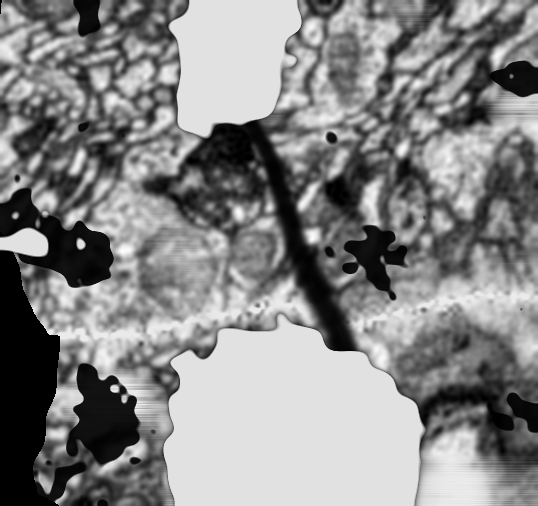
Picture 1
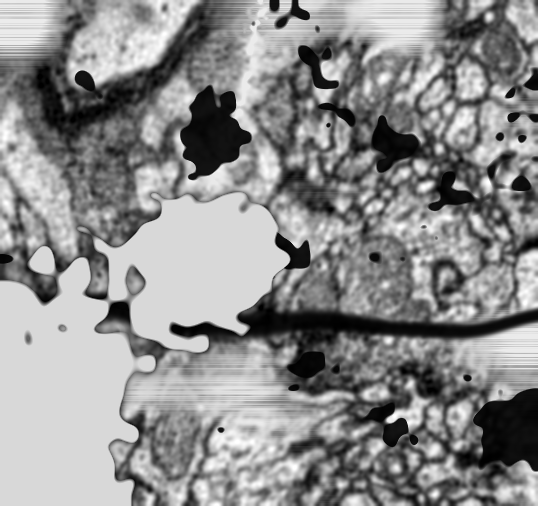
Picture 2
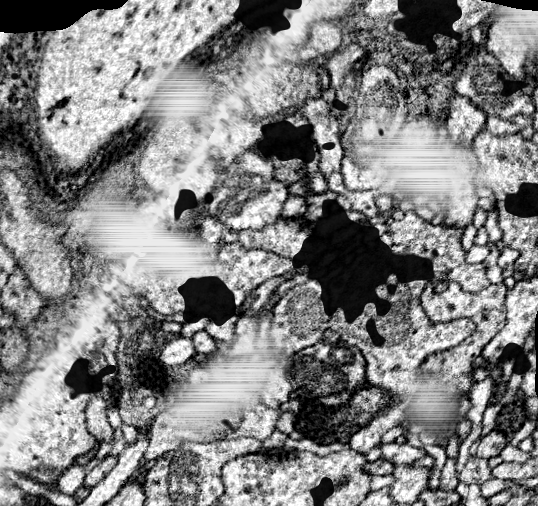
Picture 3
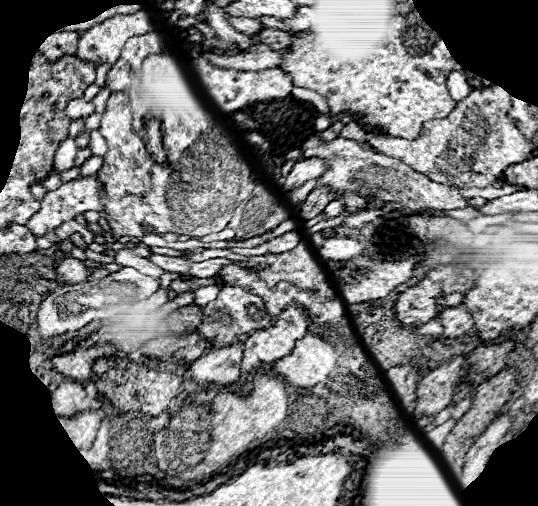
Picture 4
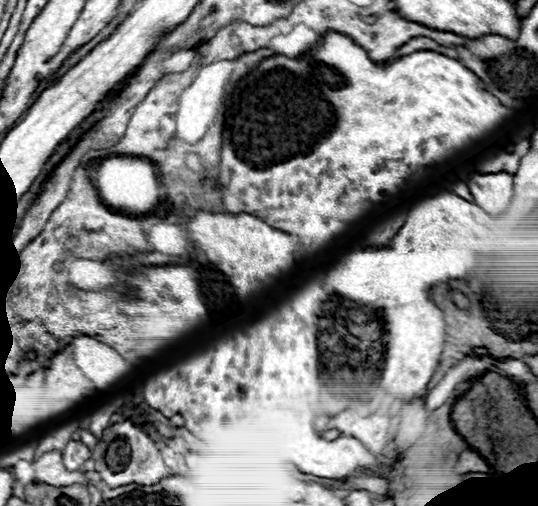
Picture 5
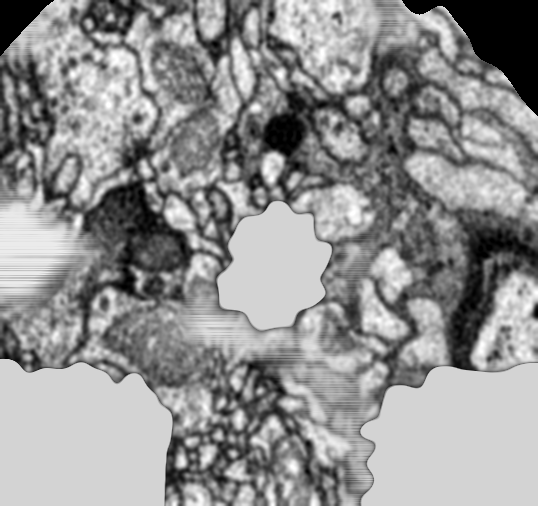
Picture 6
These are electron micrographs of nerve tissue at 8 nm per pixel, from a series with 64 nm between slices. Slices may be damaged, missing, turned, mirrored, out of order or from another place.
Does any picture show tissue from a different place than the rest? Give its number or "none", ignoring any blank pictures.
5

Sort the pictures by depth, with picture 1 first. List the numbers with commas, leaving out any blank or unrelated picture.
1, 4, 3, 6, 2

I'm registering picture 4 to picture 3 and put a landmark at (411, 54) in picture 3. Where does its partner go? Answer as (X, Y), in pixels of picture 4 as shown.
(11, 319)

